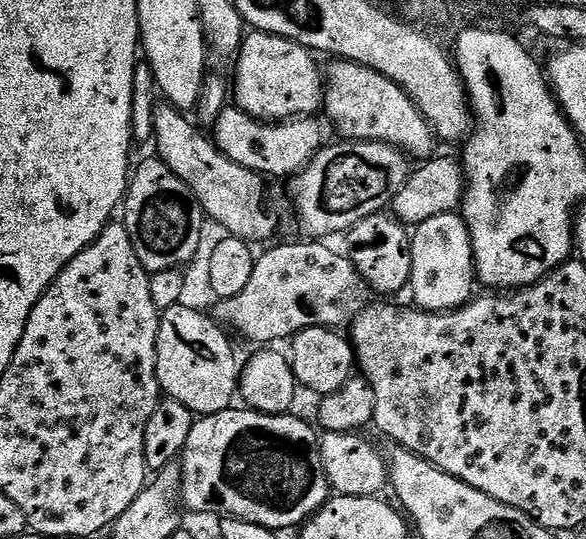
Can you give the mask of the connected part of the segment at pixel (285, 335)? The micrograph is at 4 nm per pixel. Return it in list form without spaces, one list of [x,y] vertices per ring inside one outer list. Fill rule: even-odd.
[[[304,241],[308,243],[280,243],[277,247],[269,246],[263,256],[262,254],[257,258],[254,265],[254,273],[250,277],[250,285],[246,285],[246,289],[242,289],[242,293],[238,293],[238,297],[230,297],[229,299],[219,300],[214,308],[214,315],[217,320],[225,328],[237,331],[240,335],[245,335],[252,343],[260,343],[256,345],[272,345],[275,339],[284,339],[284,341],[291,340],[293,335],[300,331],[305,331],[311,327],[331,327],[333,329],[344,329],[351,324],[352,320],[364,310],[366,300],[364,300],[364,291],[366,292],[366,284],[361,275],[356,271],[356,267],[352,264],[351,258],[347,254],[339,255],[332,247],[327,247],[329,244],[324,241]]]

